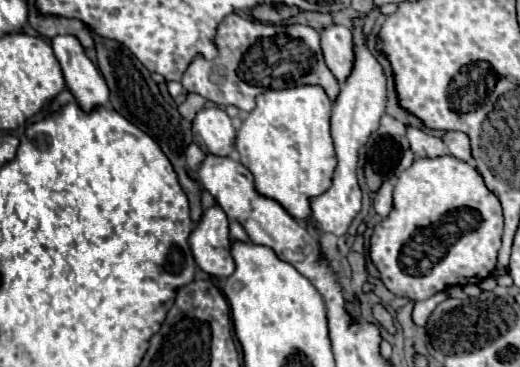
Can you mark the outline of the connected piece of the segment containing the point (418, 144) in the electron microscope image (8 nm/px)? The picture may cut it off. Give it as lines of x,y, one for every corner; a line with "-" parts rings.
408,128
408,142
410,142
410,150
418,156
418,158
440,158
446,156
446,146
442,144
440,138
424,132
424,130
416,130
416,128

